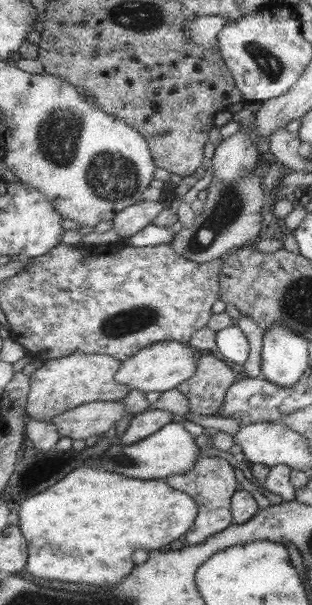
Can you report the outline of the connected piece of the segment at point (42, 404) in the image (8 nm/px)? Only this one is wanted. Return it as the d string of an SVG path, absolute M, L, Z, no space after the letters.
M70 354L60 359L45 361L44 365L31 376L33 389L28 406L30 419L51 422L60 414L85 403L122 401L130 393L131 388L115 380L115 374L121 365L123 363L119 359L106 354Z

